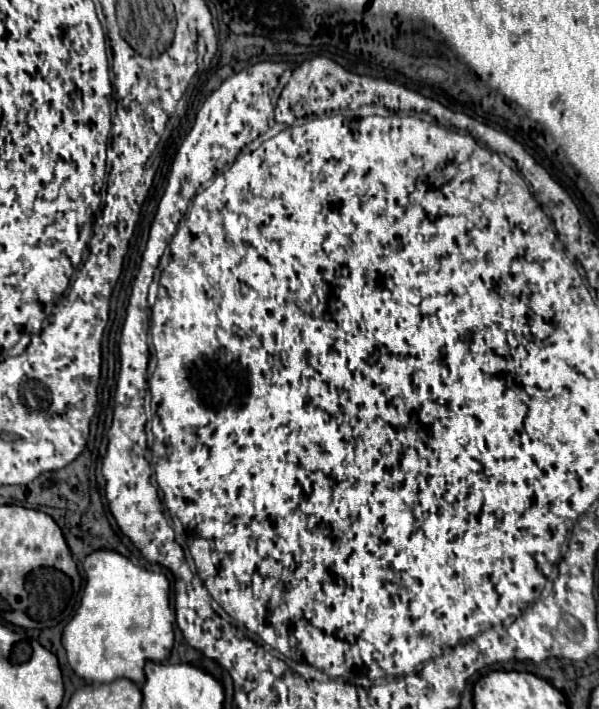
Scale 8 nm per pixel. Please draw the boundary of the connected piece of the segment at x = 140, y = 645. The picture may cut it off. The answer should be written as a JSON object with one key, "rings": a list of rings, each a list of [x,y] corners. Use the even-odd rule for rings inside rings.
{"rings":[[[99,550],[87,556],[87,586],[83,592],[81,608],[73,620],[65,626],[63,646],[67,650],[69,664],[73,672],[91,682],[113,682],[117,678],[129,678],[137,686],[145,682],[145,662],[163,662],[169,658],[173,648],[173,612],[169,608],[169,582],[161,572],[149,572],[135,566],[129,558],[111,552]]]}

